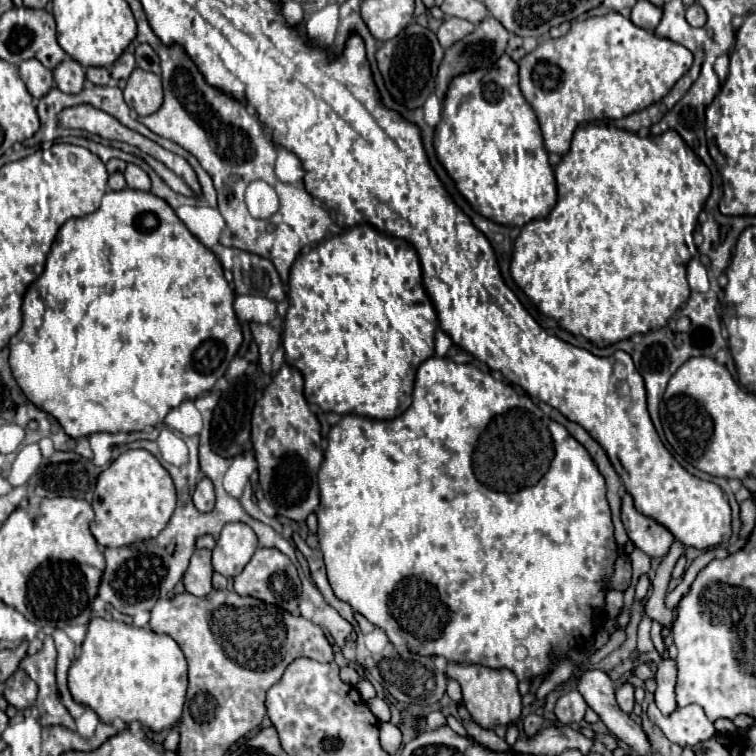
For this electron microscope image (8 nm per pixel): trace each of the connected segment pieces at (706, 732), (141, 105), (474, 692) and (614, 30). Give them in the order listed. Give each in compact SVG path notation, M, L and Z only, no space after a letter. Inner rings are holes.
M649 705L647 715L671 743L677 743L681 747L703 743L715 735L713 723L707 719L705 711L699 705L677 707L669 717L663 717L657 705Z
M135 67L127 79L127 87L123 89L123 95L125 95L125 103L133 107L137 115L151 115L163 103L161 77L151 71L143 71Z
M447 663L447 677L459 681L463 691L465 707L469 709L471 717L481 727L495 727L495 725L509 725L515 723L521 715L521 693L519 681L515 673L509 669L491 669L483 665L463 665L463 663Z
M607 13L585 21L573 21L567 35L559 39L549 37L545 43L539 43L535 51L527 53L519 61L519 85L523 97L529 101L539 119L541 131L545 131L545 149L565 155L577 125L603 119L621 119L661 101L683 77L683 73L687 73L691 63L693 55L687 47L633 25L633 21L621 13Z

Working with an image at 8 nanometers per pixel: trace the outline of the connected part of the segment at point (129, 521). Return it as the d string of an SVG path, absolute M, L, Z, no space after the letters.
M129 449L99 475L93 509L95 521L91 523L91 533L101 547L125 547L157 537L175 511L175 487L171 475L147 449Z

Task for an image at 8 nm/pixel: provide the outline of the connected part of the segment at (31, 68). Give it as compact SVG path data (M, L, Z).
M27 59L19 65L19 75L33 97L43 97L53 85L53 71L35 59Z

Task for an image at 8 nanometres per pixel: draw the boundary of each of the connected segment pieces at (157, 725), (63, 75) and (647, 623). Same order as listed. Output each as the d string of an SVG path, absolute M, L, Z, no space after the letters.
M93 617L89 621L87 637L81 645L81 655L69 669L69 689L77 703L91 707L103 723L123 719L125 723L139 721L153 731L167 731L177 725L187 691L187 661L173 637L155 633L147 627L133 627L123 621Z
M71 57L61 61L53 71L57 71L55 83L63 93L79 93L85 83L85 69Z
M644 617L638 626L638 641L637 651L639 654L647 653L655 649L651 640L651 624L652 620L648 617Z

